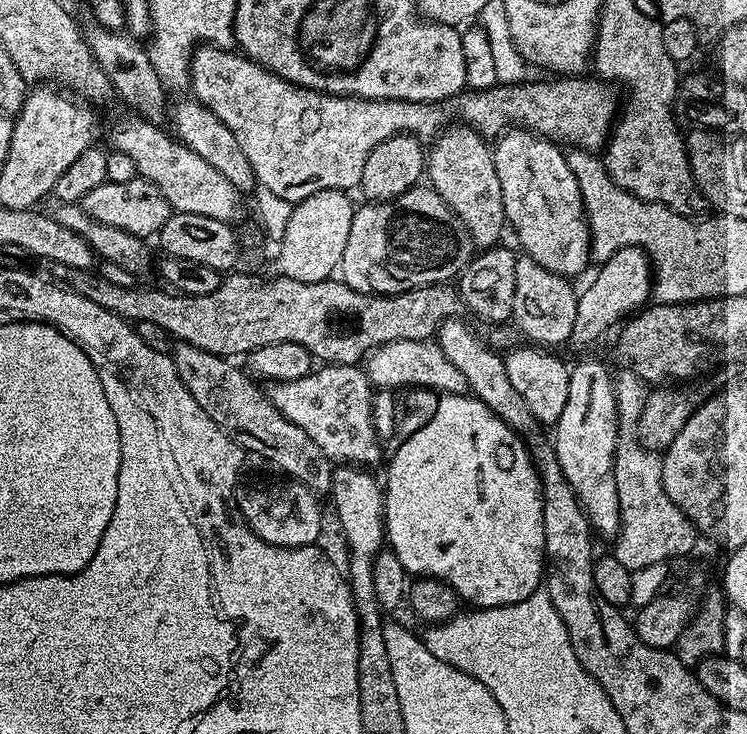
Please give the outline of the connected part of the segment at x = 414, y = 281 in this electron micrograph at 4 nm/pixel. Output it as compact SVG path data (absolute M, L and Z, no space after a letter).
M417 186L406 190L406 194L397 200L364 202L355 209L338 276L346 287L356 292L367 292L370 296L395 296L397 292L409 292L412 288L428 288L431 284L455 281L472 261L473 255L472 239L464 231L460 217L452 213L450 206L442 202L431 186Z

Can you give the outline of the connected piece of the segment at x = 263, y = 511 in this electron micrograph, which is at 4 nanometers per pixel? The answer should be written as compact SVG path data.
M284 482L288 484L276 484L273 488L252 488L248 493L245 494L244 497L239 497L238 500L238 512L241 517L243 517L243 521L245 524L251 528L252 532L258 538L262 538L267 542L267 544L273 544L274 546L282 547L282 548L301 548L302 546L306 546L307 544L316 544L319 541L320 536L320 504L317 497L308 489L303 486L297 486L292 482Z

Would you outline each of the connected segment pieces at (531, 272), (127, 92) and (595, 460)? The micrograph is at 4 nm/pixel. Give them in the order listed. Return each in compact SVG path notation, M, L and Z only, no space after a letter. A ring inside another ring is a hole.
M521 255L519 259L516 261L516 265L514 266L514 310L512 311L512 320L514 321L515 327L518 329L520 327L520 332L524 336L529 336L531 343L536 346L552 346L548 344L568 344L572 338L572 331L574 330L574 318L576 317L576 302L578 299L577 289L572 289L567 279L563 276L558 276L551 272L550 270L546 270L544 266L538 266L538 262L534 262L529 258L529 256Z
M95 22L89 23L89 25L89 28L83 29L84 40L90 46L98 66L102 66L106 78L110 78L115 95L117 97L120 95L126 103L140 111L137 113L141 117L156 122L161 121L166 84L161 80L152 64L149 49L145 45L144 49L140 45L143 43L127 31L103 28Z
M584 360L576 365L573 363L570 368L570 394L566 398L566 407L562 409L562 418L558 418L554 426L556 432L554 447L558 466L562 466L562 474L566 474L566 482L570 482L570 486L576 491L584 517L588 519L588 527L597 537L600 535L612 538L620 530L618 486L614 486L614 462L621 427L613 373L608 373L607 366L599 364L596 360Z

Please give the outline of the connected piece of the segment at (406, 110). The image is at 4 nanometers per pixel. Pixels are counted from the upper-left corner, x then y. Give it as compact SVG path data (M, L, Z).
M201 43L193 51L188 65L188 80L190 85L192 84L191 95L199 104L209 108L224 123L226 130L230 130L230 134L234 134L235 140L238 141L238 146L242 146L242 151L246 153L246 159L250 161L250 166L256 175L257 185L270 190L276 195L277 201L280 202L299 202L322 190L355 189L362 178L362 166L366 166L366 158L370 158L370 150L374 150L374 146L386 142L386 138L391 136L405 134L414 136L421 142L428 142L439 136L446 124L446 119L444 120L445 105L443 103L410 102L409 100L367 100L361 96L329 96L327 92L315 92L309 88L299 88L297 84L291 84L290 81L283 80L280 76L275 76L267 68L263 68L261 64L255 64L254 61L249 60L247 56L239 51L215 48L212 44Z

